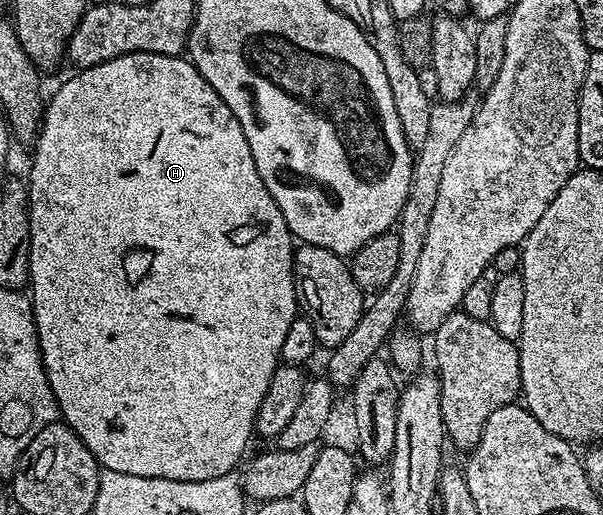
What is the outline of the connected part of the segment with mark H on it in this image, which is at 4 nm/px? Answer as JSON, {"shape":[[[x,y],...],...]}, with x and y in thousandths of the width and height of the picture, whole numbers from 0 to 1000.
{"shape":[[[219,103],[219,105],[217,105],[217,107],[197,107],[197,115],[184,115],[184,117],[182,117],[182,118],[179,118],[179,120],[177,120],[177,122],[164,122],[164,124],[163,124],[163,126],[159,126],[159,128],[158,128],[158,130],[151,130],[151,132],[149,132],[149,134],[136,134],[136,136],[133,136],[133,138],[128,138],[128,140],[123,140],[123,144],[124,144],[124,146],[123,146],[123,150],[114,150],[114,151],[111,151],[111,153],[109,153],[109,157],[108,157],[108,159],[104,159],[104,161],[103,161],[103,165],[101,165],[101,167],[98,167],[98,169],[96,169],[96,173],[95,173],[95,175],[91,175],[91,177],[90,177],[90,181],[88,181],[88,190],[85,190],[85,188],[81,188],[81,190],[80,190],[80,196],[78,196],[78,202],[76,202],[76,204],[75,204],[75,206],[73,206],[73,227],[71,227],[71,231],[70,231],[70,235],[68,235],[68,256],[66,256],[66,258],[65,258],[65,260],[63,260],[63,264],[61,264],[61,270],[60,270],[60,276],[58,276],[58,280],[56,280],[56,282],[55,282],[55,283],[53,283],[53,289],[51,289],[51,291],[55,291],[55,322],[51,322],[51,324],[50,324],[50,328],[48,328],[48,344],[46,344],[46,342],[45,342],[45,365],[46,365],[46,369],[48,369],[48,423],[50,423],[50,425],[51,425],[51,495],[50,495],[50,497],[48,497],[48,551],[46,551],[46,559],[48,559],[48,561],[50,561],[50,563],[53,563],[53,561],[55,561],[55,569],[53,569],[53,567],[51,567],[51,583],[53,583],[53,588],[55,588],[55,625],[56,625],[56,627],[58,627],[58,635],[60,635],[60,637],[61,637],[61,656],[63,656],[63,658],[65,658],[65,674],[66,674],[66,676],[68,676],[68,695],[70,695],[70,697],[71,697],[71,713],[73,713],[73,715],[75,715],[75,726],[76,726],[76,728],[78,728],[78,736],[80,736],[80,738],[81,738],[81,742],[83,742],[83,744],[85,744],[85,759],[86,759],[86,761],[88,761],[88,765],[90,765],[90,767],[91,767],[91,775],[93,775],[93,777],[95,777],[95,798],[96,798],[96,804],[98,804],[98,810],[100,810],[100,816],[101,816],[101,817],[103,817],[103,819],[108,819],[108,823],[111,823],[111,825],[114,825],[114,829],[116,829],[116,833],[118,833],[118,837],[121,837],[121,839],[123,839],[123,841],[124,841],[124,845],[128,845],[128,847],[129,847],[129,849],[131,849],[131,852],[134,852],[134,854],[136,854],[136,856],[138,856],[138,860],[141,860],[141,862],[143,862],[143,868],[144,868],[144,872],[146,872],[146,874],[148,874],[148,876],[151,876],[151,880],[153,880],[153,883],[156,883],[156,887],[158,887],[158,891],[159,891],[159,893],[161,893],[161,895],[163,895],[163,899],[164,899],[164,903],[166,903],[166,907],[167,907],[167,911],[182,911],[182,913],[184,913],[184,915],[201,915],[201,917],[202,917],[202,918],[204,918],[204,922],[227,922],[227,924],[240,924],[240,926],[255,926],[255,928],[257,928],[257,930],[277,930],[277,932],[343,932],[343,930],[357,930],[357,926],[358,926],[358,924],[370,924],[370,922],[376,922],[376,918],[378,918],[378,917],[383,917],[383,915],[386,915],[386,913],[391,913],[391,911],[393,911],[393,909],[395,909],[395,905],[398,905],[398,903],[400,903],[400,901],[396,901],[396,899],[398,899],[398,895],[400,895],[400,885],[403,885],[403,883],[405,883],[405,880],[406,880],[406,870],[410,870],[410,868],[411,868],[411,864],[413,864],[413,854],[416,854],[416,852],[418,852],[418,849],[423,849],[423,827],[425,827],[425,823],[426,823],[426,800],[428,800],[428,798],[430,798],[430,783],[436,783],[436,767],[443,767],[443,744],[449,744],[449,728],[451,728],[451,726],[453,726],[453,722],[456,722],[456,718],[458,718],[458,717],[459,717],[459,713],[461,713],[461,707],[463,707],[463,701],[461,701],[461,695],[464,695],[464,691],[466,691],[466,676],[468,676],[468,674],[469,674],[469,658],[471,658],[471,656],[473,656],[473,652],[474,652],[474,650],[476,650],[476,641],[478,641],[478,639],[481,639],[481,637],[483,637],[483,627],[484,627],[484,625],[486,625],[486,621],[489,621],[489,617],[491,617],[491,616],[494,616],[494,614],[496,614],[496,579],[494,579],[494,573],[493,573],[493,551],[489,551],[489,550],[488,550],[488,548],[486,548],[486,485],[488,485],[488,472],[489,472],[489,462],[488,462],[488,456],[486,456],[486,452],[484,452],[484,449],[483,449],[483,447],[479,447],[479,443],[478,443],[478,441],[476,441],[476,425],[469,425],[469,410],[463,410],[463,394],[456,394],[456,386],[454,386],[454,384],[453,384],[453,381],[451,381],[451,379],[449,379],[449,371],[443,371],[443,363],[441,363],[441,361],[439,361],[439,357],[438,357],[438,355],[436,355],[436,348],[430,348],[430,332],[423,332],[423,309],[416,309],[416,285],[410,285],[410,262],[403,262],[403,247],[396,247],[396,231],[390,231],[390,223],[383,223],[383,208],[376,208],[376,200],[370,200],[370,192],[363,192],[363,184],[362,184],[362,183],[360,183],[360,179],[358,179],[358,177],[357,177],[357,169],[350,169],[350,161],[343,161],[343,153],[337,153],[337,146],[330,146],[330,138],[328,138],[328,136],[327,136],[327,132],[325,132],[325,130],[322,130],[322,126],[320,126],[320,120],[318,120],[318,118],[315,118],[315,117],[312,117],[312,115],[308,115],[308,113],[307,113],[307,111],[305,111],[305,109],[299,109],[299,111],[285,111],[285,109],[284,109],[284,107],[257,107],[257,105],[255,105],[255,103]]]}

